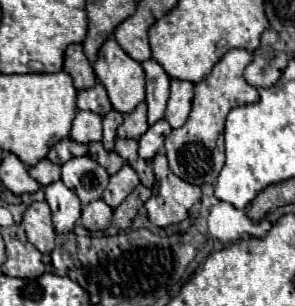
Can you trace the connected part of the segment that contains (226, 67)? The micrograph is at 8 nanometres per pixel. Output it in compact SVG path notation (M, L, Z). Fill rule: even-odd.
M231 49L213 67L213 71L207 75L207 79L203 79L201 83L195 85L193 109L191 109L187 123L179 129L173 129L171 135L165 139L169 169L183 181L193 183L193 185L203 185L203 183L215 185L217 175L225 161L225 149L223 149L225 117L235 107L259 101L257 89L251 87L243 77L243 71L251 63L251 59L253 59L253 55L249 51Z

